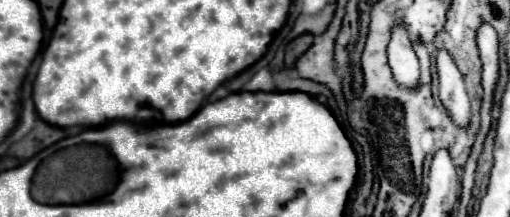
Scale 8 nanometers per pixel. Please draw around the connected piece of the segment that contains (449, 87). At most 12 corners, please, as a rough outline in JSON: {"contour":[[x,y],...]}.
{"contour":[[447,51],[437,55],[439,97],[457,127],[471,119],[463,77]]}

